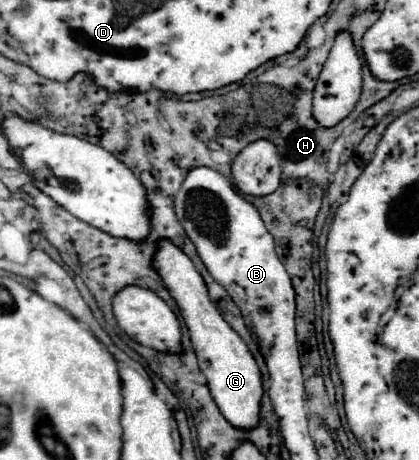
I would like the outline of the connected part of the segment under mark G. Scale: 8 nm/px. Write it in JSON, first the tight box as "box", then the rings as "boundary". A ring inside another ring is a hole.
{"box":[156,238,262,428],"boundary":[[[160,238],[160,254],[156,254],[156,270],[160,270],[164,286],[168,286],[168,292],[172,294],[184,316],[200,370],[220,412],[236,428],[254,428],[258,424],[260,412],[262,378],[248,346],[238,336],[238,332],[228,326],[228,322],[222,318],[214,302],[210,300],[206,282],[192,264],[192,260],[168,238]]]}

